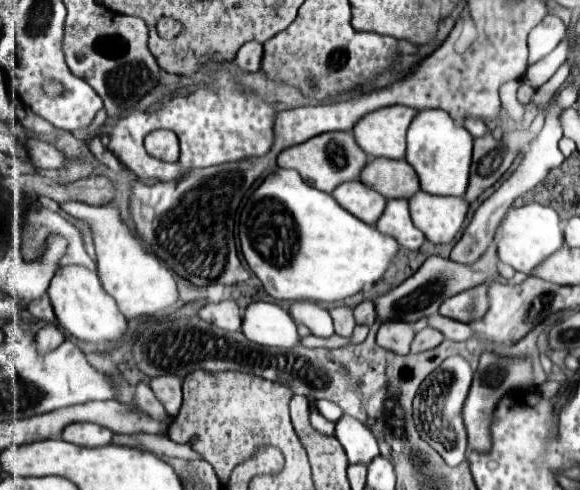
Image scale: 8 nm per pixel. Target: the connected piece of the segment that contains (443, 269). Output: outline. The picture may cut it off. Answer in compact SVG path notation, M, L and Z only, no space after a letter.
M491 244L489 250L475 262L475 264L457 264L453 260L445 260L441 256L429 256L423 266L407 278L401 286L393 288L391 292L379 296L375 300L375 308L381 320L405 320L405 322L417 322L423 316L433 316L437 314L439 306L455 296L457 292L475 288L477 284L491 284L501 280L499 270L497 270L497 256L495 256L495 246Z

